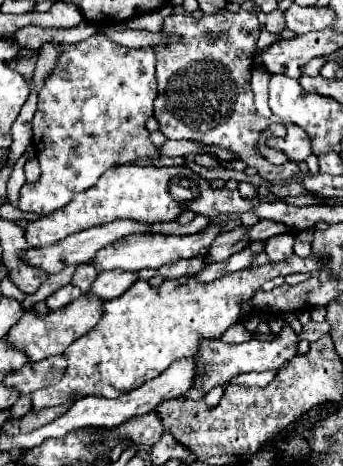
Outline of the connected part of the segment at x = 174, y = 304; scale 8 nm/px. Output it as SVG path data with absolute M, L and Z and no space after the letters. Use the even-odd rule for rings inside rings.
M294 255L280 263L268 263L262 267L254 265L252 269L224 275L212 283L198 283L190 277L186 279L186 285L180 281L164 281L158 287L150 287L146 281L136 281L124 295L104 301L98 325L64 351L68 361L64 377L56 385L38 389L30 395L32 411L68 405L86 395L120 397L122 393L138 389L146 381L164 373L174 361L192 357L200 337L218 339L240 319L238 303L250 299L264 281L278 275L312 273L316 269L322 269L316 255L304 259Z

